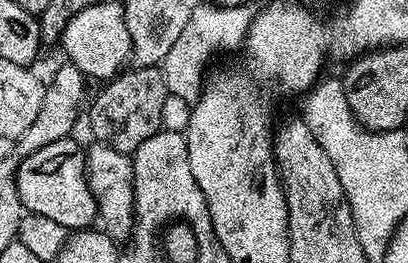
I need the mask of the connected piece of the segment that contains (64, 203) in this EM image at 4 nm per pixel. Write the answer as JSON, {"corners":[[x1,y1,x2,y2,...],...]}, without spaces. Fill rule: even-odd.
{"corners":[[66,138,24,157,16,165,22,209,26,213,43,214,43,218,51,218,67,230,88,229,92,225,89,223,97,220,97,203,85,173,85,154,84,147,80,148,73,138]]}

